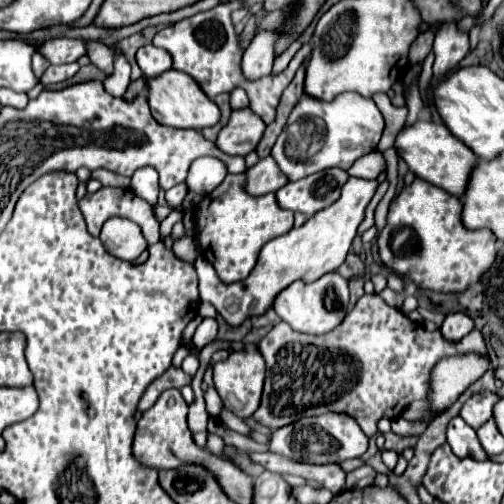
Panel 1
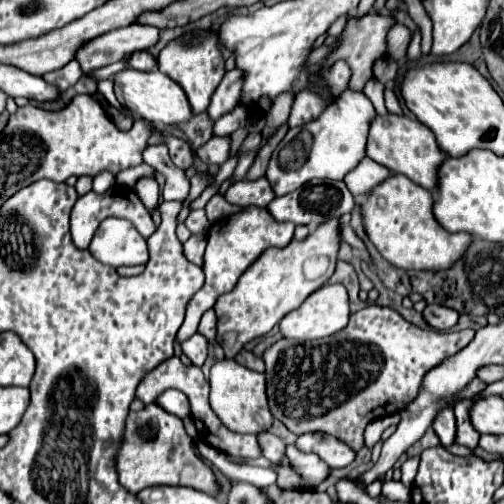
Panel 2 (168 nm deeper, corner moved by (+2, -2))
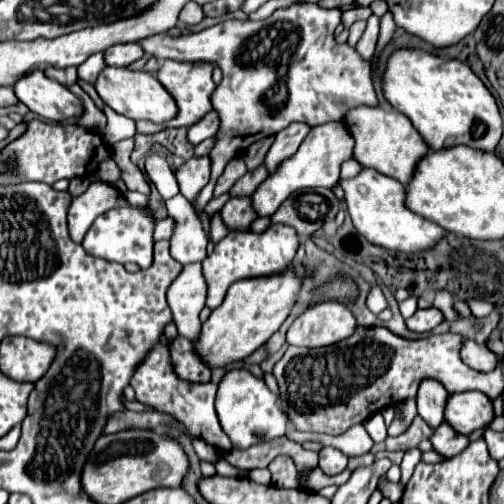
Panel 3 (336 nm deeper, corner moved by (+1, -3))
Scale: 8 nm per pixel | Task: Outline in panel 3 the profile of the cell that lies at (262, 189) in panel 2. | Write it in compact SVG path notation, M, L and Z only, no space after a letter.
M233 197L221 209L221 219L229 231L249 231L249 225L255 221L255 211L249 197Z

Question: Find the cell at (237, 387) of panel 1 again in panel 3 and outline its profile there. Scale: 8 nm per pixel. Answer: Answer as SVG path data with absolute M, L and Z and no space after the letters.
M233 369L225 373L225 377L219 383L217 391L217 415L223 431L231 439L233 447L249 449L251 445L265 441L265 439L277 439L285 435L287 429L287 417L277 405L277 397L267 389L263 379L257 379L245 369Z

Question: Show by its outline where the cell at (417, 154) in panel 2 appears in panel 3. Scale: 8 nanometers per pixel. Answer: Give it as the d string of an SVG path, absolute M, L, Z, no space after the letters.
M353 107L345 115L343 125L347 127L351 137L355 139L353 157L363 167L371 167L387 177L401 181L403 185L409 183L409 179L415 171L415 163L419 163L419 159L429 149L427 143L421 139L421 135L411 125L411 121L403 113L393 111L393 109L387 111L381 107Z

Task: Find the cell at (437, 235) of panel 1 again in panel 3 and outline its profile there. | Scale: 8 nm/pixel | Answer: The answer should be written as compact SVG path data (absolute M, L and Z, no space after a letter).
M363 169L353 179L341 179L339 185L345 191L347 211L351 215L355 229L373 245L393 251L403 251L403 253L417 253L433 247L447 233L439 225L409 211L403 199L405 197L403 185L397 179L377 173L375 169Z

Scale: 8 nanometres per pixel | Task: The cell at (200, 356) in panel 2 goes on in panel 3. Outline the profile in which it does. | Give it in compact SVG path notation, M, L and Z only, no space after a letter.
M177 335L173 341L169 341L169 351L171 351L171 365L175 367L175 375L179 375L179 379L189 383L207 383L211 379L211 371L195 355L193 343L189 339Z

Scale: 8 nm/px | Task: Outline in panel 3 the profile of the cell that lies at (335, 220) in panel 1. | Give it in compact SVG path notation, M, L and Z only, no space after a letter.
M289 267L283 275L243 279L243 281L233 283L229 287L227 297L221 303L221 307L213 309L209 319L201 325L199 339L193 343L193 347L197 349L195 355L201 355L199 359L207 359L203 363L209 369L227 367L231 363L237 363L237 361L243 361L245 357L249 357L289 317L291 307L301 289L301 277L303 275L295 275L293 269Z

